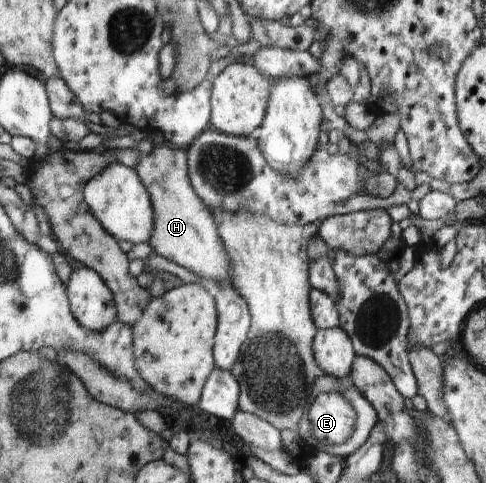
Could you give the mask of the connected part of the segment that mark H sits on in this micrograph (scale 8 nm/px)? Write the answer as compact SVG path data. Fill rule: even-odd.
M166 143L153 145L149 153L139 151L139 162L133 169L148 189L152 201L153 229L149 241L152 250L206 280L232 285L230 260L212 211L193 191L188 174L187 150Z

